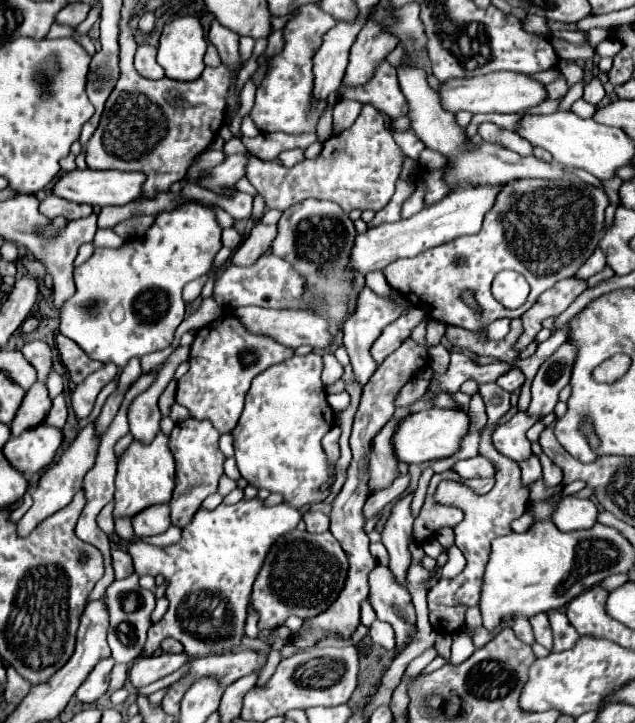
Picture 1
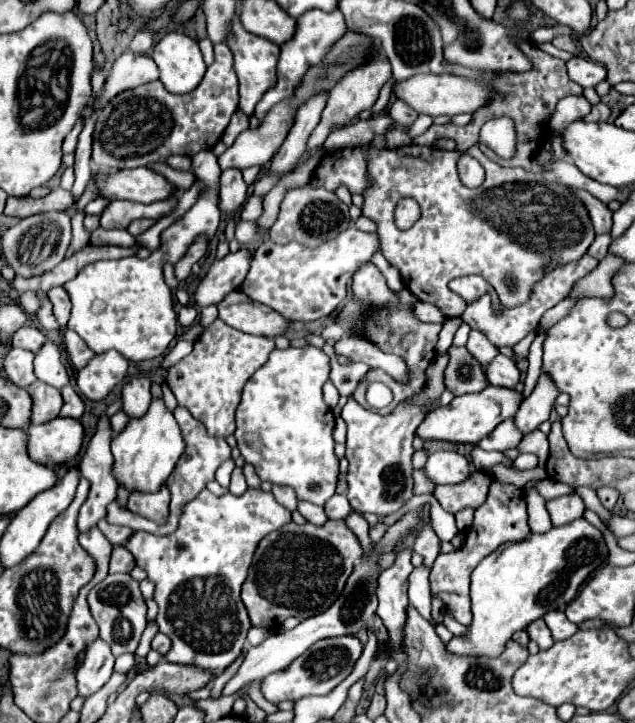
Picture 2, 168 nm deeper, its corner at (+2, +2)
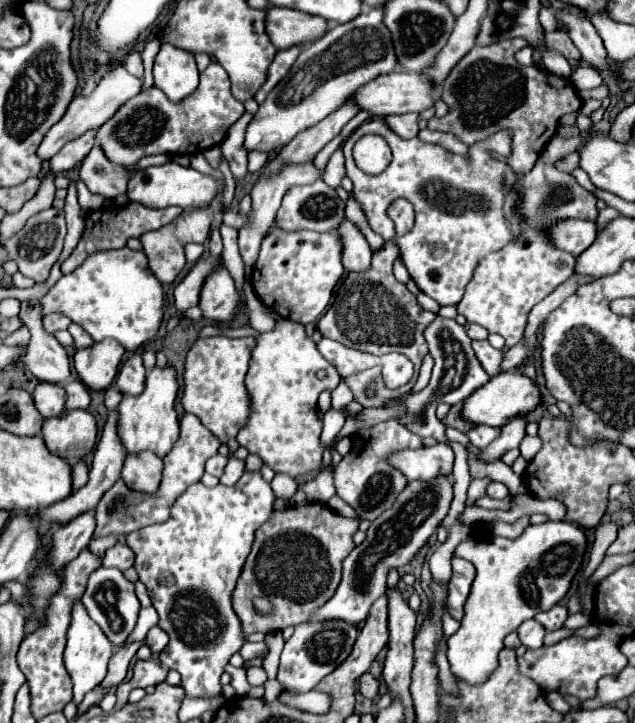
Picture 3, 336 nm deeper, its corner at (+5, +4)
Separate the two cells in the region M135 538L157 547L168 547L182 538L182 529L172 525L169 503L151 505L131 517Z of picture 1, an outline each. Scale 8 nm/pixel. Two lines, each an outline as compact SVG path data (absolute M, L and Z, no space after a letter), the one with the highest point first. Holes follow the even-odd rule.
M169 503L151 505L135 513L131 519L135 538L161 535L172 525L171 507Z
M170 525L169 529L157 536L150 536L143 538L143 541L155 545L157 547L168 547L169 545L173 545L174 543L178 543L178 541L182 538L182 529L176 527L175 525Z

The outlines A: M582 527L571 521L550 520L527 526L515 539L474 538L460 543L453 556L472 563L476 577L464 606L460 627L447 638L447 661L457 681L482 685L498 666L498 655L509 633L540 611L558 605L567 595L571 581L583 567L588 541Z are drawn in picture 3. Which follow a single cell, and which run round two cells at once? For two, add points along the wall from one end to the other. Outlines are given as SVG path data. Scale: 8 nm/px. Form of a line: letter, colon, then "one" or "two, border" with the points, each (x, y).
A: one

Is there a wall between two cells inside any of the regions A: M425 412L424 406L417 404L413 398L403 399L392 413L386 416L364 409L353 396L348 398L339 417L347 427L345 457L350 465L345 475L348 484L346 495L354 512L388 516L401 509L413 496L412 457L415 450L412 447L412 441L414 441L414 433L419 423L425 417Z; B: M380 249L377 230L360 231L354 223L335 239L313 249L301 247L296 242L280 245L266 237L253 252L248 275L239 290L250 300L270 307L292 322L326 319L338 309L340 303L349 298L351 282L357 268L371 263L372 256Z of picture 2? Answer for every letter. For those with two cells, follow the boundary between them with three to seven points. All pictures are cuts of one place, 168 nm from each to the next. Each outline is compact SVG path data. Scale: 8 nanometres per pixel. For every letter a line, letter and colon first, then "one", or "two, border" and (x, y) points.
A: one
B: one

